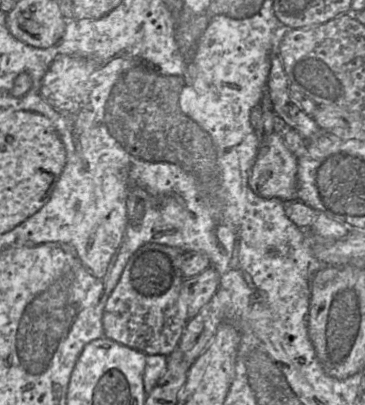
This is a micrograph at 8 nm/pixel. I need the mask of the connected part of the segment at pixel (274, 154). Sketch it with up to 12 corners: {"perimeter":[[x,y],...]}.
{"perimeter":[[277,133],[260,144],[248,185],[297,200],[297,157]]}

